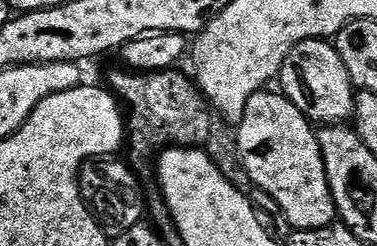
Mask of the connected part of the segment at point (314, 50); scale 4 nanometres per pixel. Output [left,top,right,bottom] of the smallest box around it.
[280,39,355,125]

